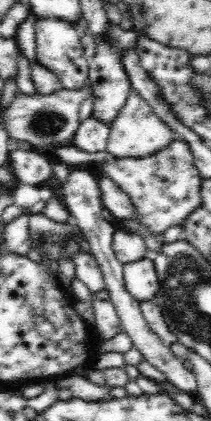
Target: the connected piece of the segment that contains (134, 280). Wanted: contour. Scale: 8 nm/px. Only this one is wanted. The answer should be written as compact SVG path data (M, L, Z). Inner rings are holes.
M145 256L139 262L125 264L123 266L123 278L125 278L127 292L133 298L137 298L139 302L141 300L153 300L161 288L159 274L157 274L155 264L153 264L153 256Z

